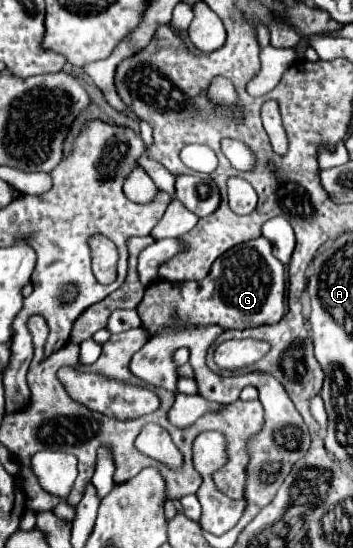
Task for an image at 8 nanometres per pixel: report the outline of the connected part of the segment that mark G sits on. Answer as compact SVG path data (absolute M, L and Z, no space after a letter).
M263 236L237 244L221 254L211 272L199 282L169 282L157 278L145 290L137 312L147 340L167 328L179 330L187 326L223 326L223 328L257 328L269 326L283 318L285 298L285 266L273 256L271 242Z

